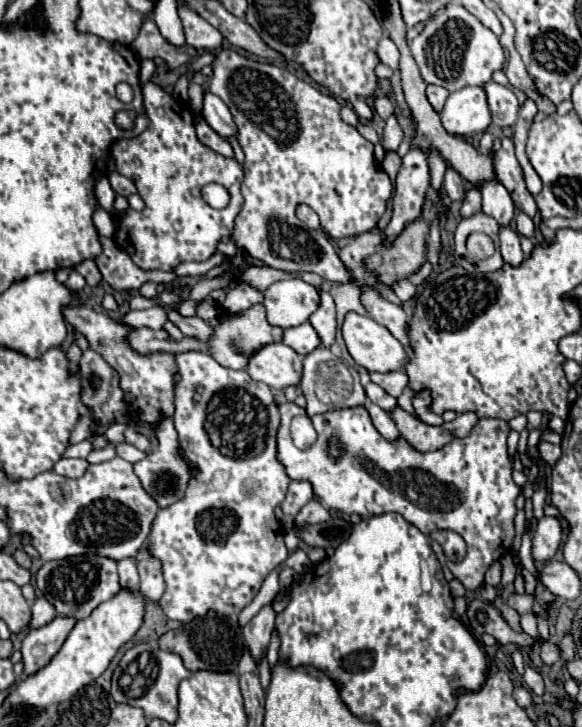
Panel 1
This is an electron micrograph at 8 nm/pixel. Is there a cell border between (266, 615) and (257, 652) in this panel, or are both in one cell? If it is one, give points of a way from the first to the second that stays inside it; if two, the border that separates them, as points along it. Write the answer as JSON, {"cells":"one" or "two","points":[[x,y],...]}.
{"cells":"one","points":[[258,633]]}

